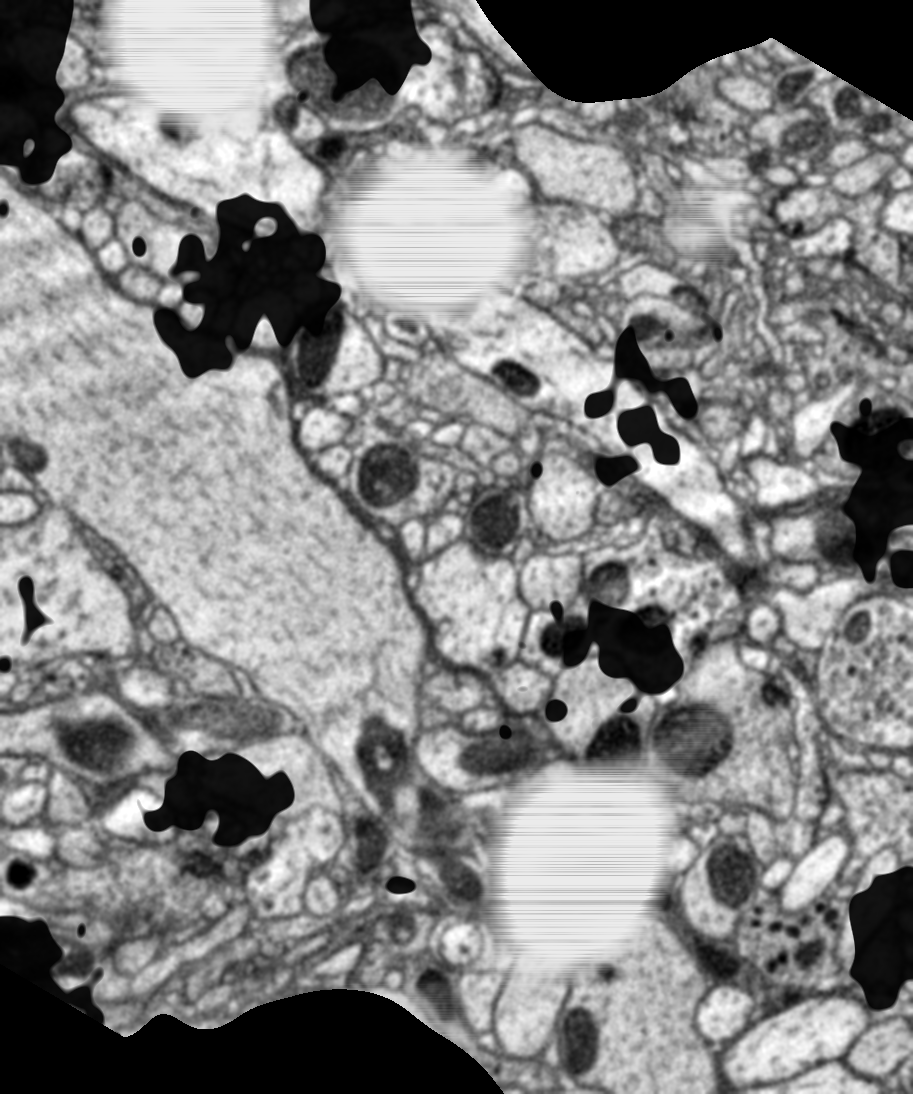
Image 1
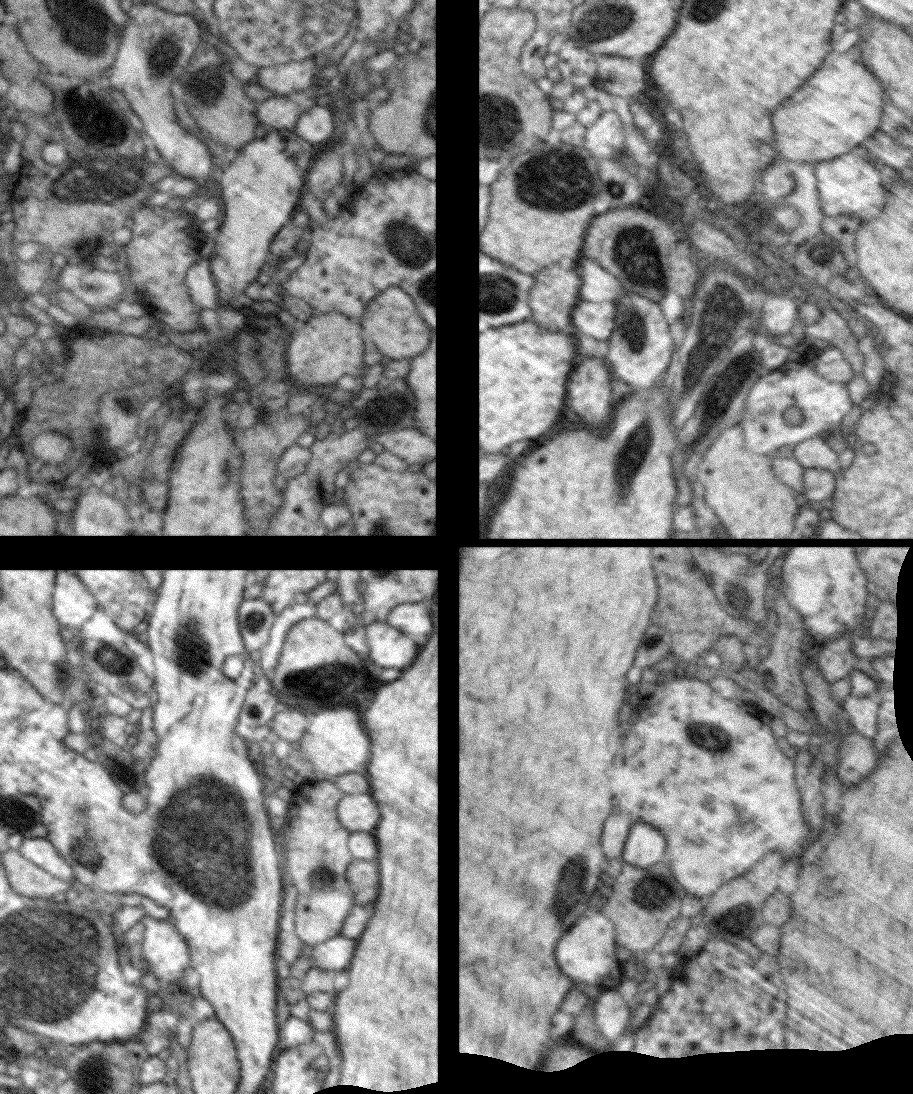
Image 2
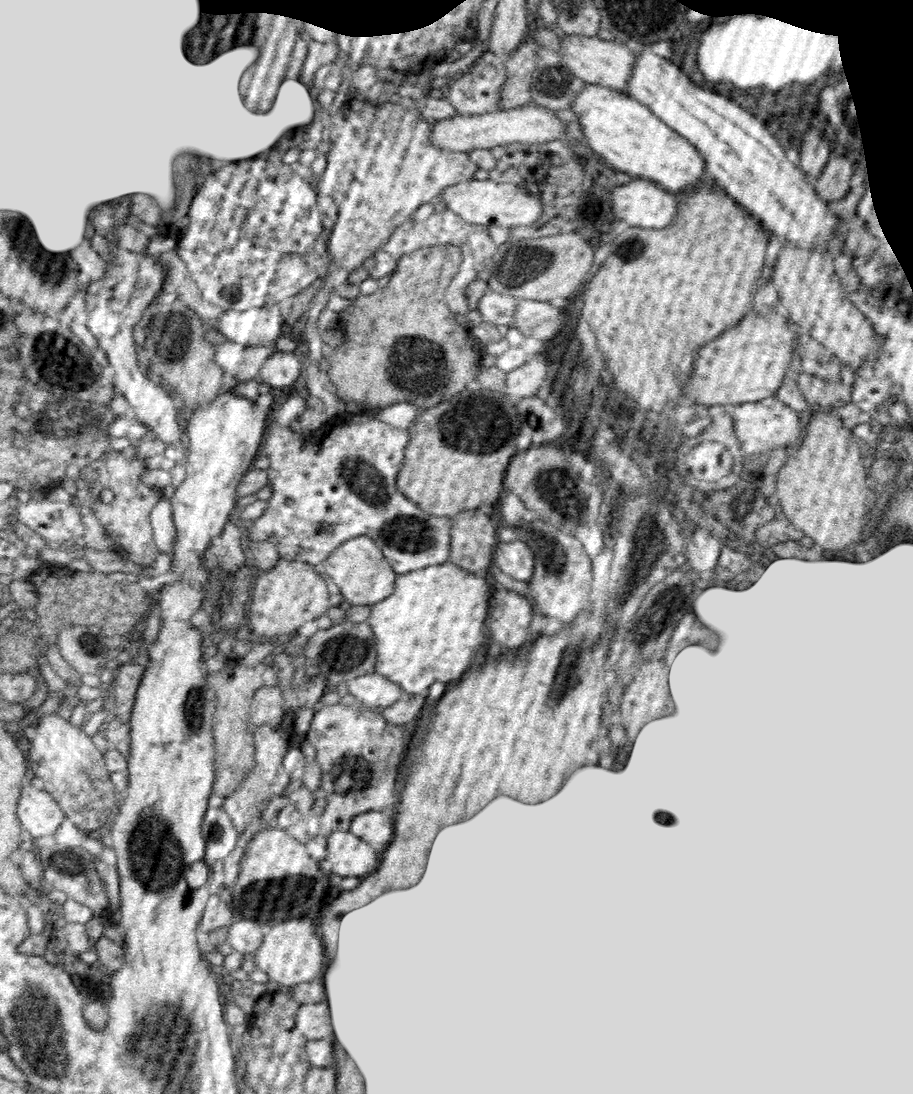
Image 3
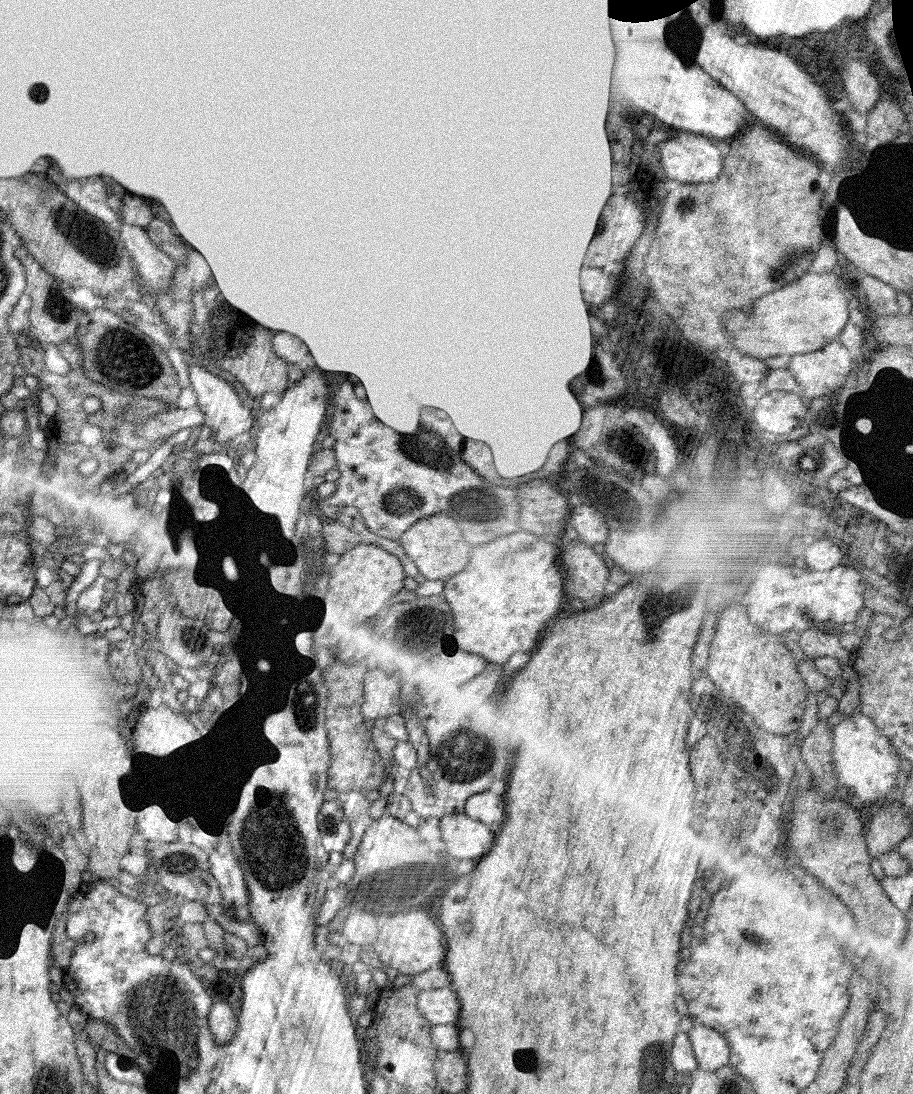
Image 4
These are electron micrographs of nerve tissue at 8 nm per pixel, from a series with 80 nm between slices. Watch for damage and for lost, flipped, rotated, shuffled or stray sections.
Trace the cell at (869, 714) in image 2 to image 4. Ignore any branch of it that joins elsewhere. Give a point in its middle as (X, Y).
(903, 890)

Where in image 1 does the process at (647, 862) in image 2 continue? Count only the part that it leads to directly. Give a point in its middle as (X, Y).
(8, 508)

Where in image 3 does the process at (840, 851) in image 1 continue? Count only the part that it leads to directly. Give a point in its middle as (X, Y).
(490, 202)

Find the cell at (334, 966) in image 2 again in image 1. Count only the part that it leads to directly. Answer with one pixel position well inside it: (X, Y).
(97, 227)

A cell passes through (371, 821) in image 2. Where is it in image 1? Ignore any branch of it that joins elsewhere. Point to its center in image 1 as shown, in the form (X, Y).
(196, 312)

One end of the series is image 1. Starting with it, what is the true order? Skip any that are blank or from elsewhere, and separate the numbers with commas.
1, 4, 3, 2

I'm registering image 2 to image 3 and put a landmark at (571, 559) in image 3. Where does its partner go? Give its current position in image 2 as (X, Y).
(645, 318)

